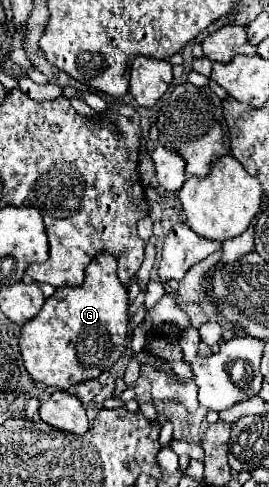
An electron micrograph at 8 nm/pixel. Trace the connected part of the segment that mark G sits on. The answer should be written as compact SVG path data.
M99 253L89 263L83 285L59 287L53 293L53 297L45 301L45 305L39 311L39 317L33 317L21 329L19 347L25 361L25 369L31 373L33 381L41 381L45 385L65 391L81 381L95 379L103 371L109 371L127 349L127 323L129 323L129 293L127 287L117 277L117 259L111 253Z

